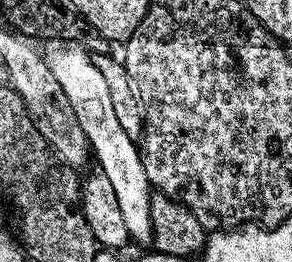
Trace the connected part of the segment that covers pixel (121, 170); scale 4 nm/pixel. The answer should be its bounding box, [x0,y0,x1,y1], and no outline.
[46,44,152,243]

